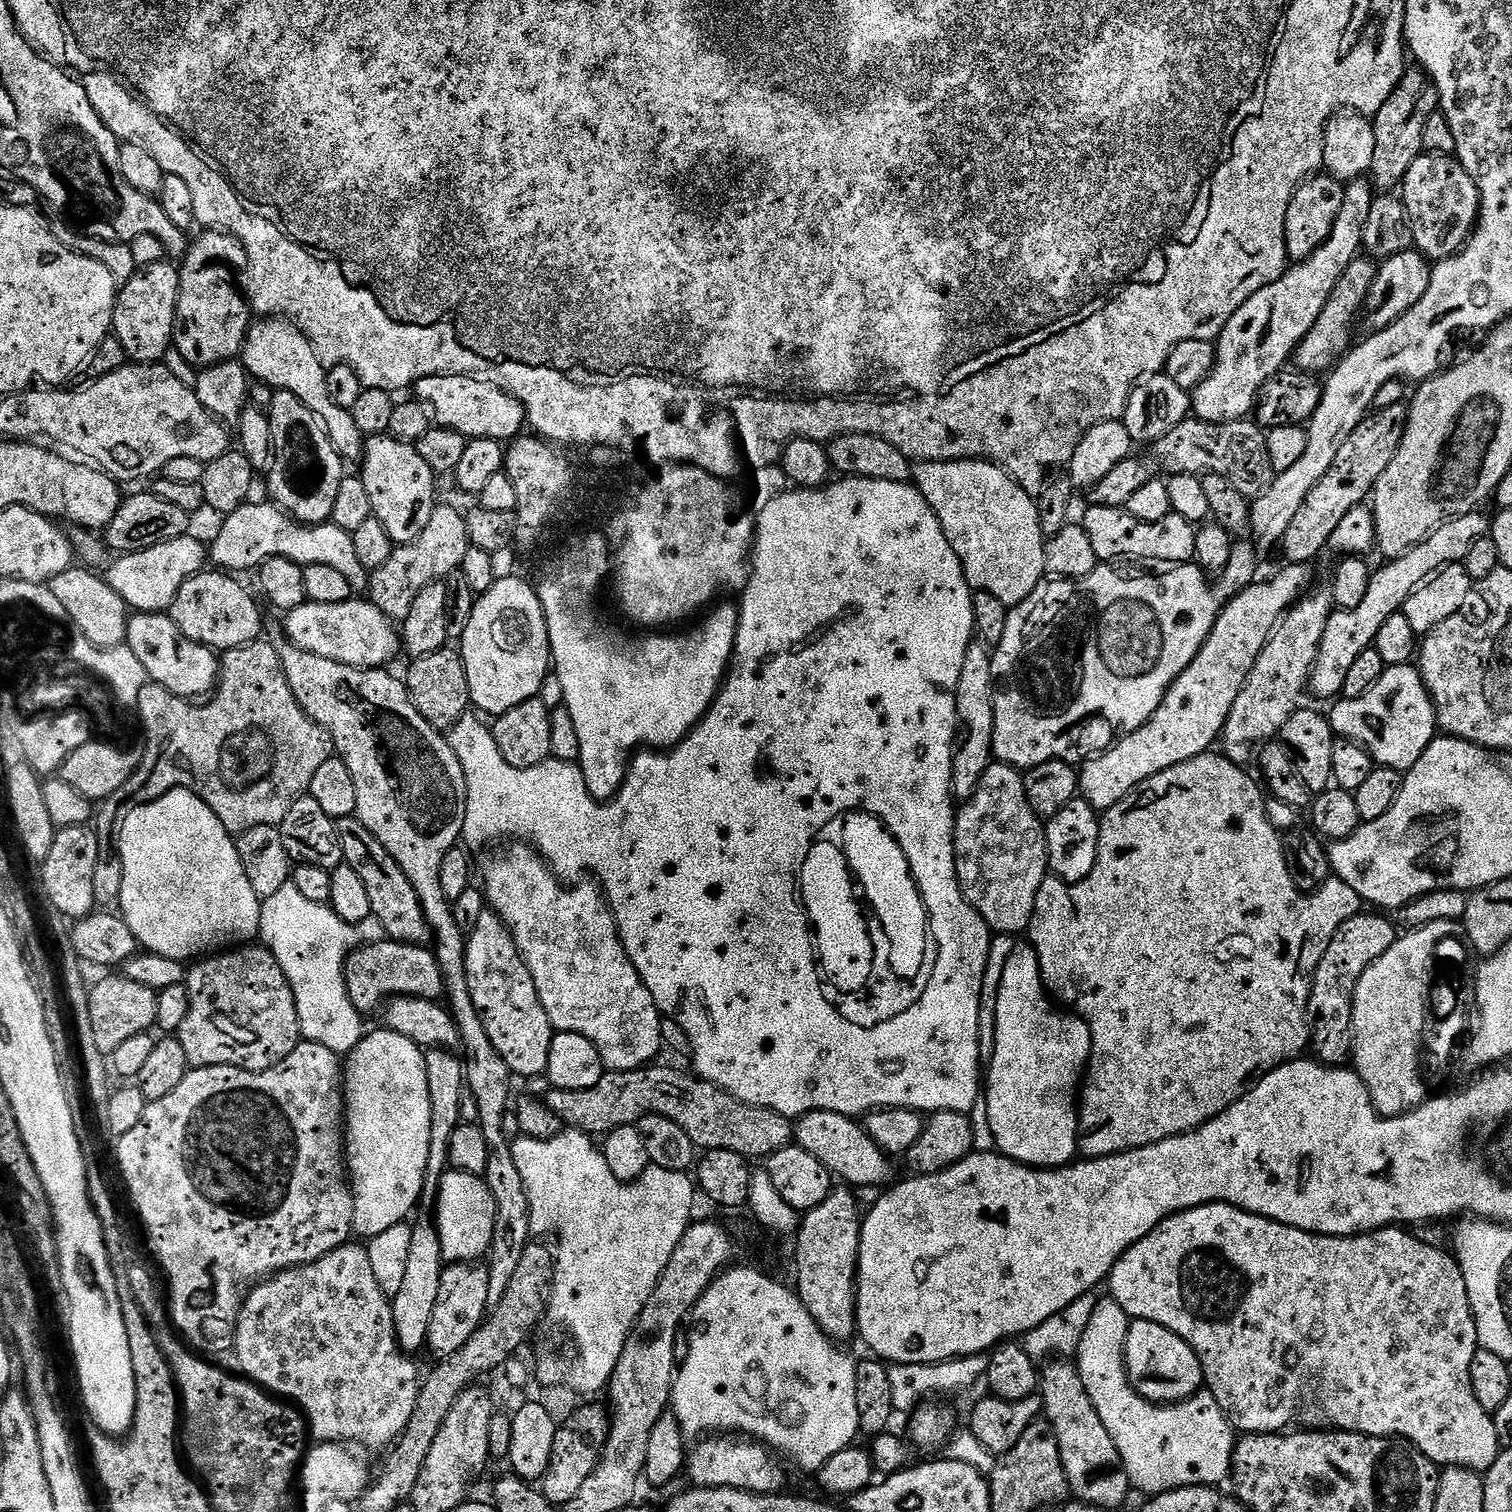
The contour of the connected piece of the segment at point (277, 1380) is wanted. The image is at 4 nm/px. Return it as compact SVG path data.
M349 1242L338 1246L338 1250L330 1250L322 1258L318 1258L309 1264L303 1264L301 1268L288 1268L285 1272L278 1272L271 1278L265 1278L255 1285L243 1297L240 1306L240 1317L236 1323L236 1343L234 1345L234 1357L240 1363L239 1371L254 1384L285 1401L298 1406L299 1411L306 1417L307 1427L313 1441L325 1444L347 1442L349 1445L361 1444L364 1448L391 1449L407 1428L422 1381L422 1372L416 1369L416 1364L411 1355L400 1350L400 1343L394 1330L394 1314L392 1302L382 1292L378 1281L374 1278L373 1267L370 1266L370 1254L367 1247L360 1242Z

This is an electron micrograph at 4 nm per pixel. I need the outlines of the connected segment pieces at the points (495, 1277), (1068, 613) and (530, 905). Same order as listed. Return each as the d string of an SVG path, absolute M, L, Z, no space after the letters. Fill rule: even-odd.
M269 623L266 636L282 662L282 670L286 674L294 698L300 703L304 713L330 734L335 755L342 762L346 762L346 770L350 770L350 778L354 778L354 791L358 794L354 813L356 819L362 822L362 826L366 826L366 830L370 830L370 834L374 834L374 838L378 838L378 842L382 842L382 846L386 846L390 858L398 862L410 886L414 886L414 894L418 894L422 914L428 923L428 931L434 941L436 961L442 970L446 1004L458 1026L466 1087L473 1092L478 1104L478 1123L486 1138L486 1170L482 1179L496 1203L494 1238L490 1255L486 1260L490 1274L488 1306L491 1309L498 1306L498 1302L502 1302L502 1294L506 1294L506 1286L510 1286L510 1278L514 1278L522 1259L522 1250L526 1250L534 1233L530 1226L530 1202L526 1194L526 1182L522 1182L522 1174L518 1166L514 1166L511 1143L506 1134L502 1134L502 1118L506 1118L514 1100L514 1077L506 1062L502 1062L502 1054L494 1050L494 1042L490 1042L490 1034L486 1034L486 1026L482 1026L478 1010L474 1010L474 998L470 998L464 965L466 934L458 928L458 923L454 920L453 901L448 900L446 893L442 891L442 858L446 858L446 850L457 847L464 834L468 791L466 778L462 774L462 762L458 762L458 754L454 754L447 735L430 726L430 722L426 722L426 718L418 714L408 693L407 683L401 677L399 680L398 677L391 676L383 667L355 668L349 664L334 662L330 658L322 658L318 654L310 654L310 650L302 650L297 644L293 644L281 625L279 628L278 625Z
M1104 562L1088 576L1081 576L1080 588L1072 596L1048 596L1048 592L1035 588L1009 611L1006 634L1002 634L1002 642L992 652L996 687L992 755L999 763L1017 770L1042 766L1042 762L1051 760L1064 760L1076 766L1107 752L1121 734L1138 730L1156 713L1170 685L1200 653L1220 611L1242 587L1241 581L1229 574L1221 575L1217 579L1221 580L1212 585L1208 581L1211 580L1209 573L1195 562L1169 567L1161 576L1132 576L1129 580L1112 568L1115 567L1111 563ZM1052 632L1056 632L1056 640L1068 640L1068 644L1060 644L1060 648L1052 644L1048 652L1056 652L1056 656L1052 660L1040 660L1044 648L1040 644L1028 648L1024 640L1032 640L1032 636L1044 640Z
M512 842L509 843L507 847L508 846L509 848L506 849L505 852L498 853L497 856L485 866L482 891L487 907L495 912L496 917L510 930L510 934L514 938L514 942L520 951L520 957L526 962L530 974L534 978L534 986L538 990L538 998L550 1018L553 1029L555 1029L556 1032L573 1032L574 1034L582 1034L582 1038L590 1038L590 1042L594 1042L594 1046L598 1050L598 1054L602 1058L602 1062L607 1071L629 1072L635 1068L651 1065L653 1061L655 1061L652 1059L659 1054L660 1050L662 1051L662 1041L660 1037L662 1013L658 1010L654 998L650 998L650 990L646 990L646 986L640 980L640 975L634 966L634 962L630 962L630 958L622 946L616 919L614 918L612 909L608 907L607 900L604 899L603 891L601 891L595 883L592 883L593 885L584 884L588 882L580 882L575 886L565 886L561 881L557 880L555 874L552 873L552 869L544 863L543 856L541 856L531 844L527 842Z

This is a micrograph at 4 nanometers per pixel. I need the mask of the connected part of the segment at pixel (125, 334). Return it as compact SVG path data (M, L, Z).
M167 259L137 268L134 278L116 293L112 328L118 342L133 364L155 364L163 361L168 348L173 347L176 331L176 303L180 289L180 270Z

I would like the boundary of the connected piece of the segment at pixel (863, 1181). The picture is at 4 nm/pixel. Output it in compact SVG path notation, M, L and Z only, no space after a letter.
M807 1112L805 1116L799 1117L795 1125L794 1140L799 1147L824 1164L833 1177L841 1176L844 1179L841 1181L853 1189L876 1188L879 1184L887 1185L893 1179L893 1161L888 1153L876 1145L874 1138L870 1138L867 1127L851 1116L837 1112Z

